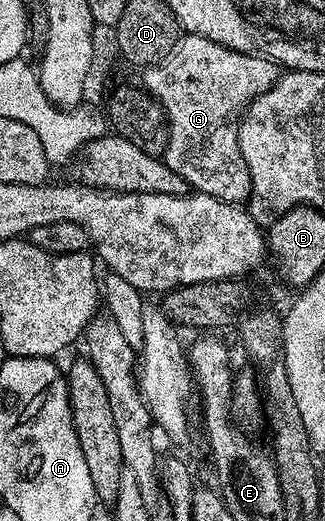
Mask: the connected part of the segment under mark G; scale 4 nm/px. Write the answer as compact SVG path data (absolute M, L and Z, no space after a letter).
M185 33L178 38L173 47L173 54L156 67L144 68L143 75L144 90L154 99L158 99L166 117L169 118L169 144L163 156L165 164L175 169L179 177L188 181L194 192L210 195L224 203L244 204L253 190L251 173L247 169L247 161L243 159L237 140L237 122L249 104L277 84L278 64L263 55L232 51L207 37Z

